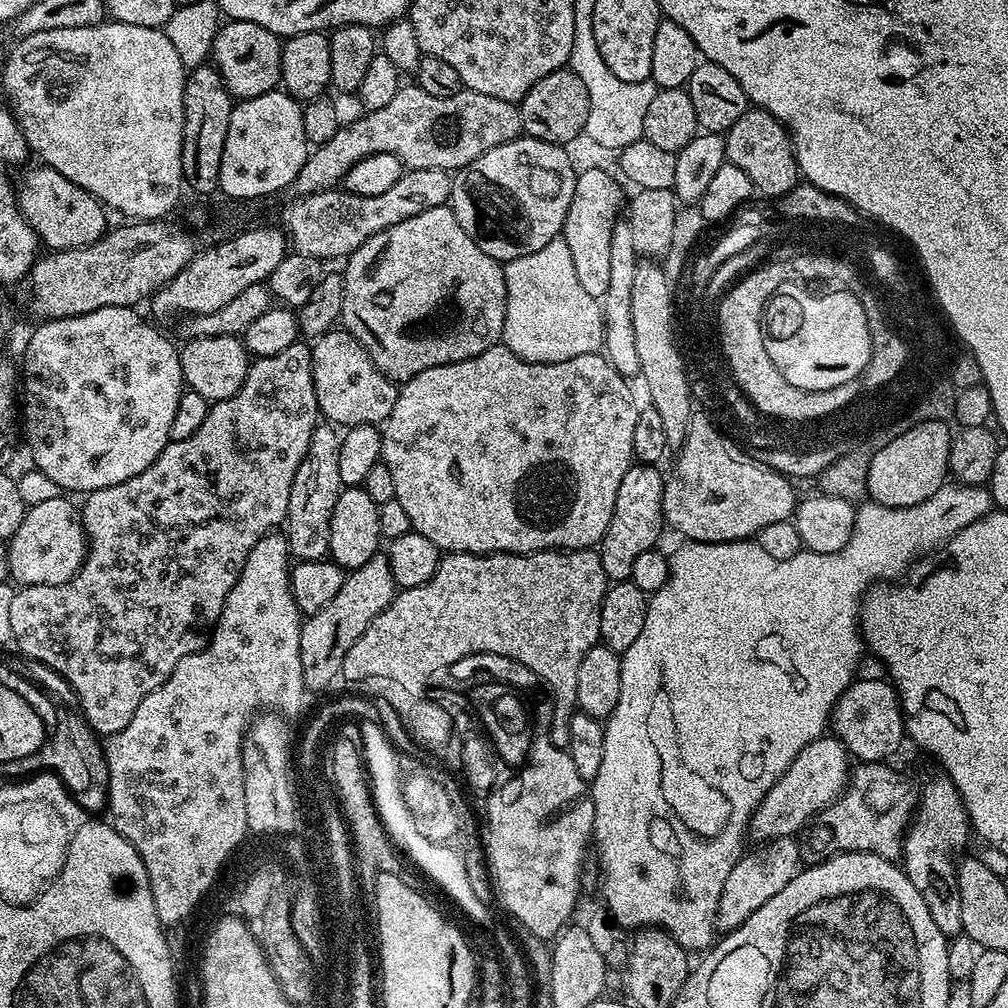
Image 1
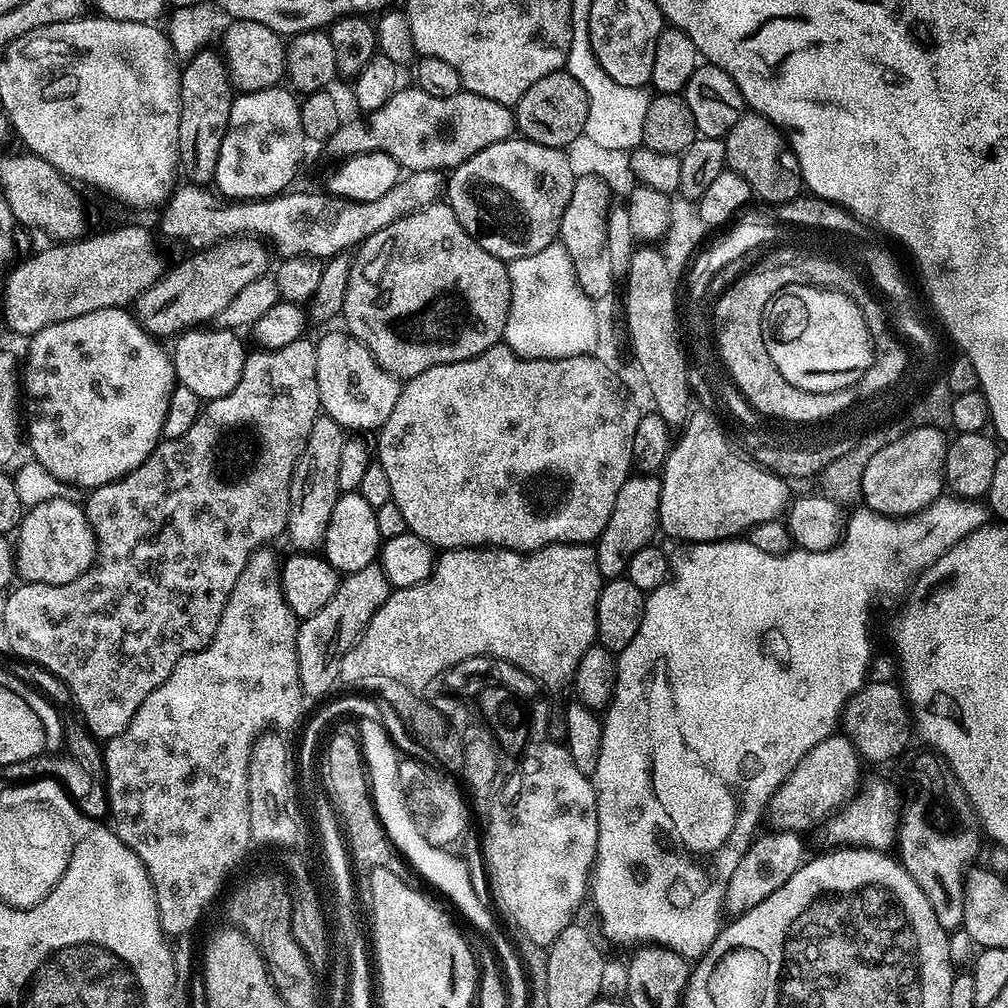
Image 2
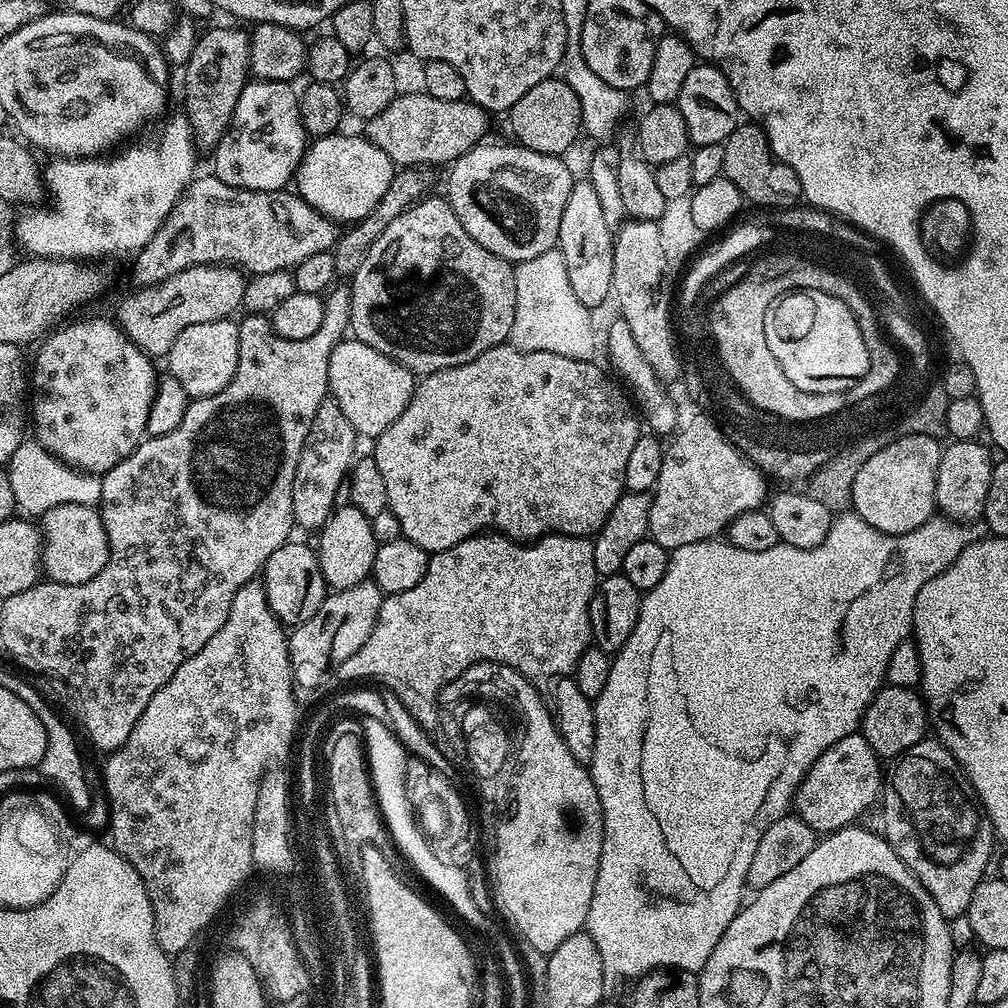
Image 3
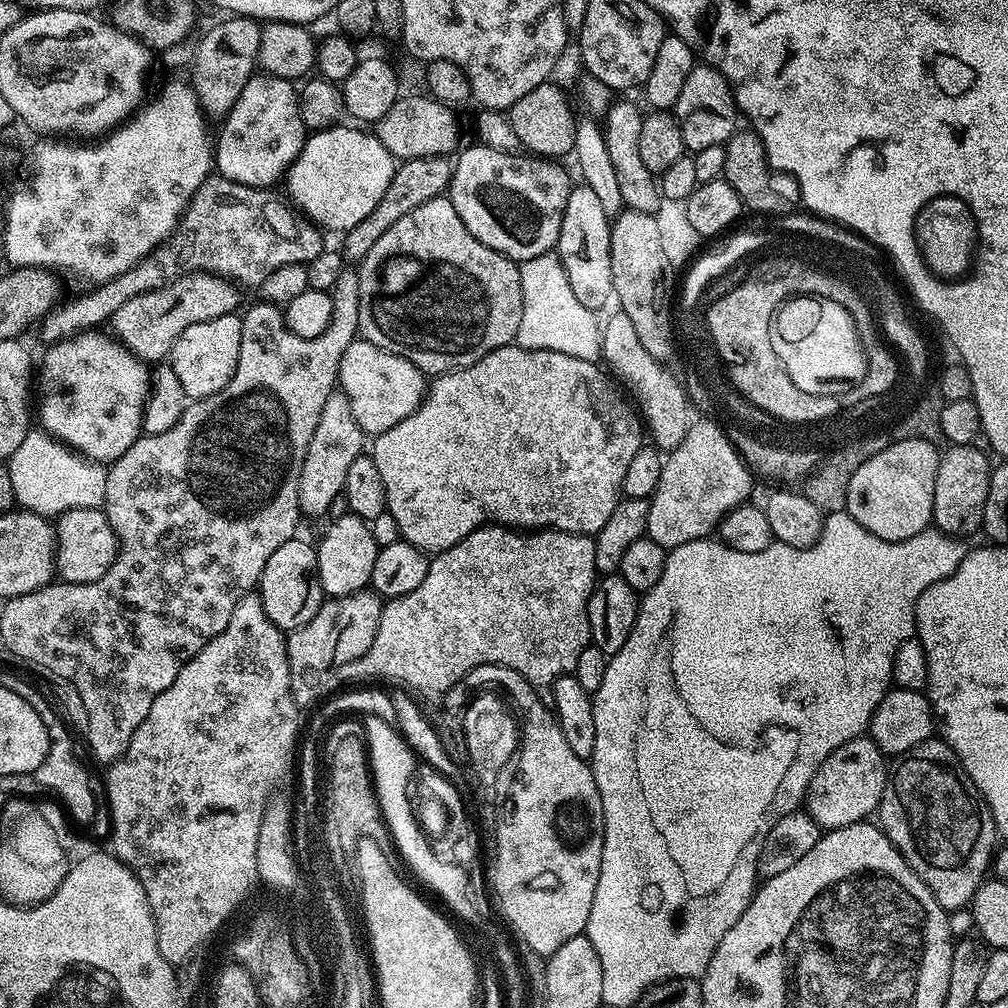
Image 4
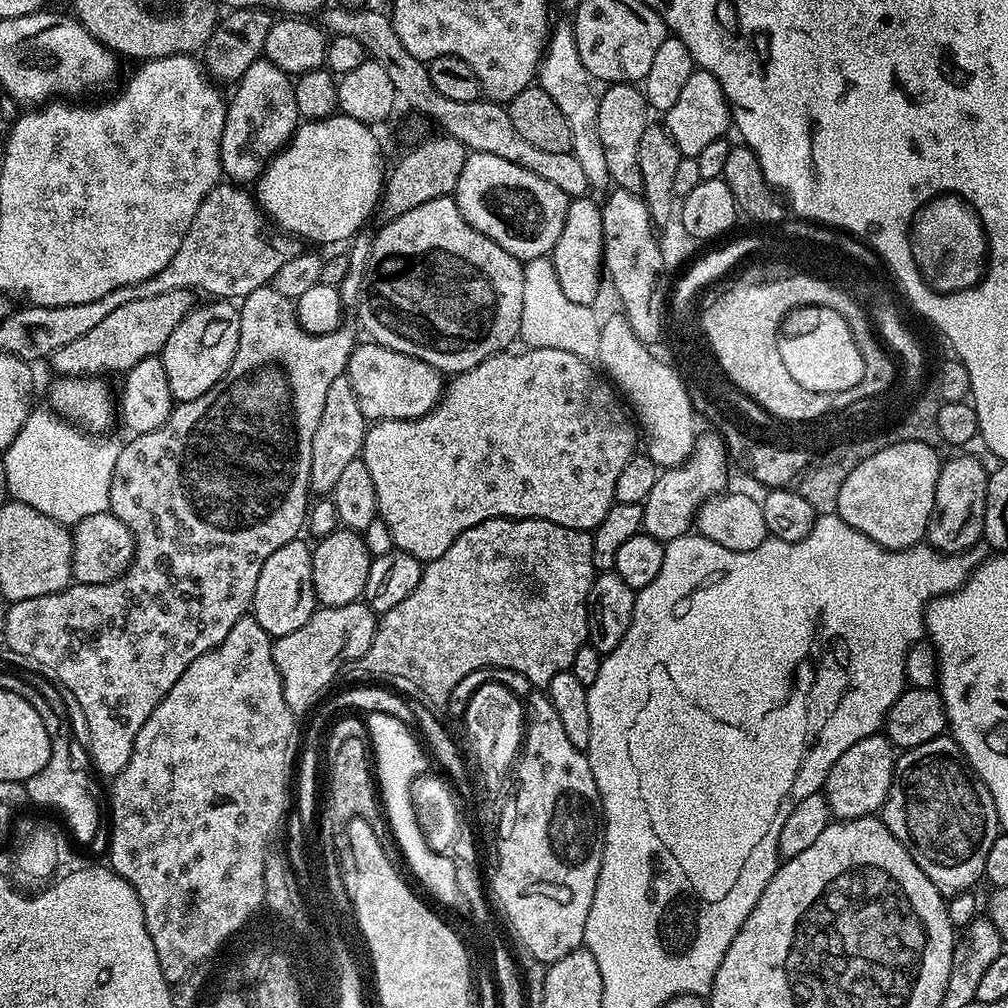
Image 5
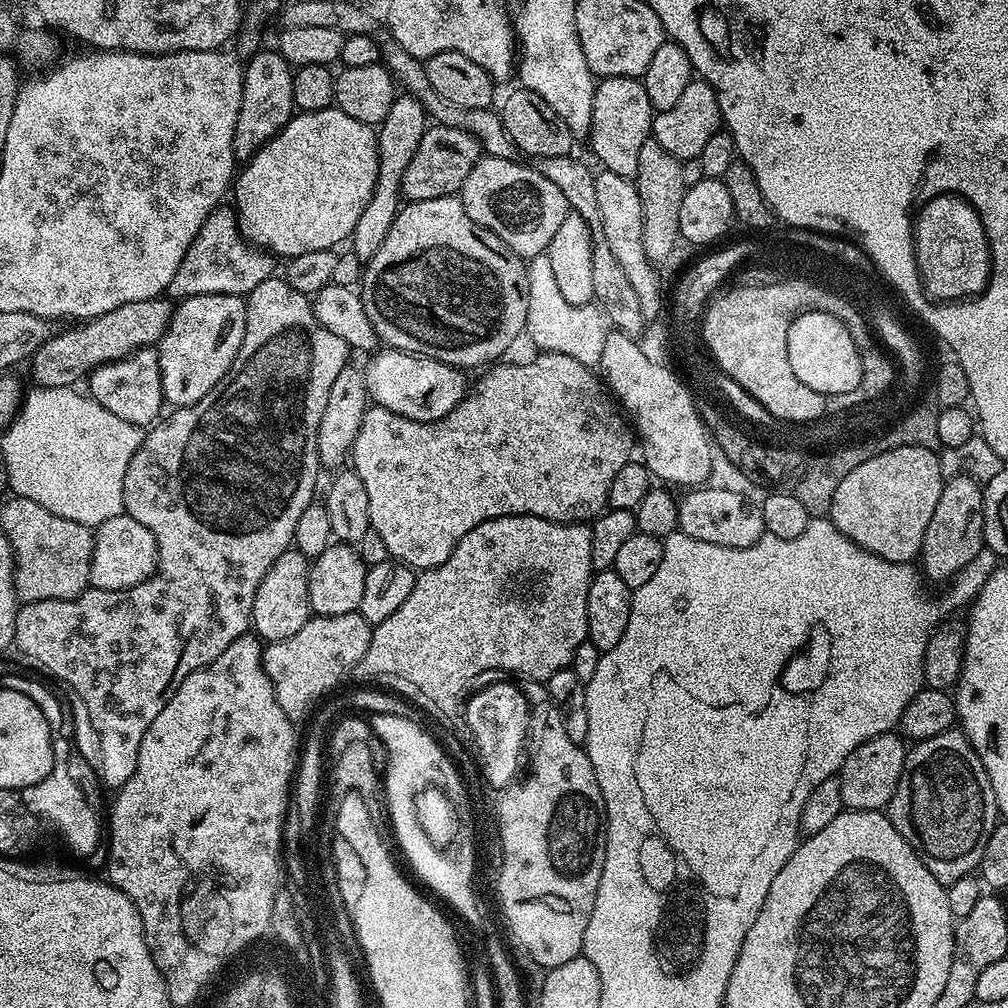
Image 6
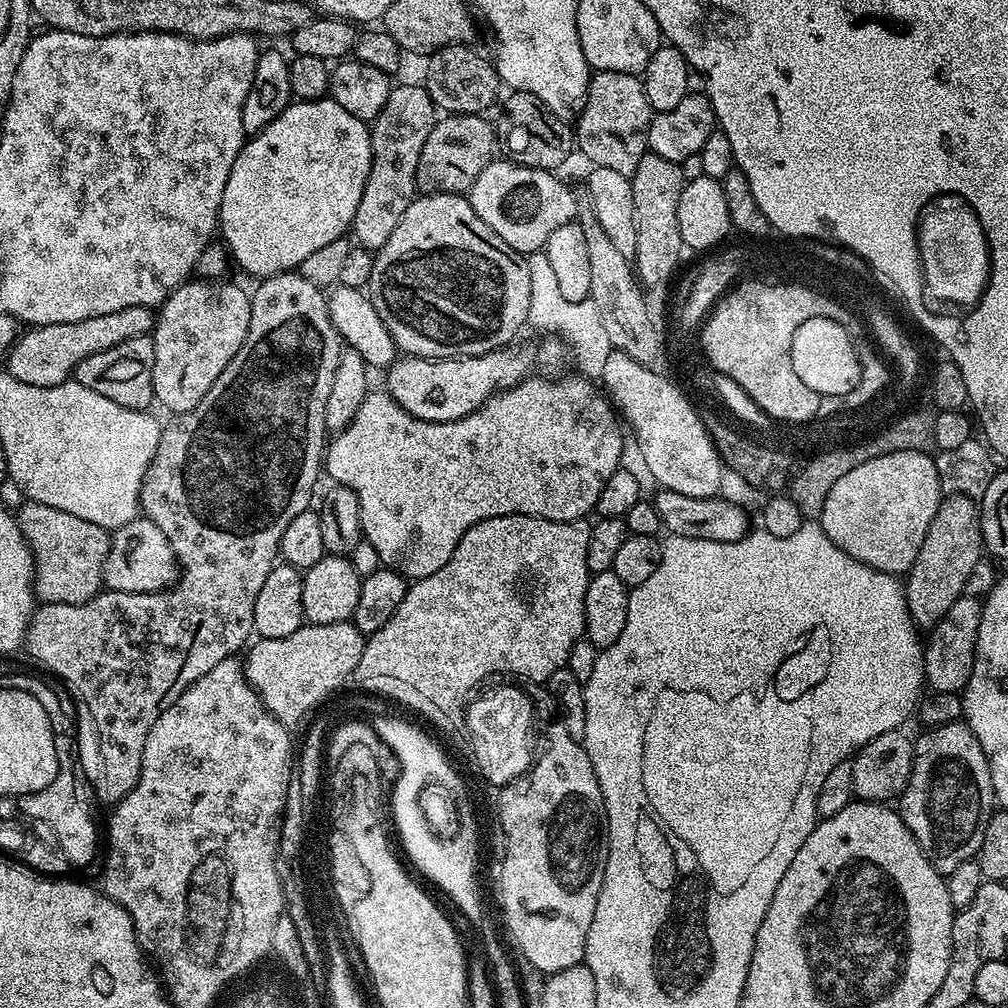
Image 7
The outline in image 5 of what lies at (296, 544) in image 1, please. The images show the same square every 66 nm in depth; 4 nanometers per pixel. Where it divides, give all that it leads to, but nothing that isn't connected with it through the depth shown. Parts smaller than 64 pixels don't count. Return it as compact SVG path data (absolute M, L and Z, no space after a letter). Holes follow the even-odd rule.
M346 374L334 378L326 393L318 430L314 430L314 442L310 442L310 488L313 493L331 494L334 482L338 482L347 464L354 462L363 453L364 435L368 433L369 427L369 421L364 419L358 407L358 397L354 395L350 378Z

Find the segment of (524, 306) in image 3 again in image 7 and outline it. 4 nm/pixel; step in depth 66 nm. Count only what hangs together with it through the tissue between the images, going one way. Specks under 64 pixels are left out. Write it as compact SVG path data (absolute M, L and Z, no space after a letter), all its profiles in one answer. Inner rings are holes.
M543 250L527 253L530 270L530 310L528 324L541 328L544 334L555 334L570 349L570 356L576 359L581 373L588 378L599 378L606 367L606 358L614 350L606 330L602 327L602 314L598 314L598 306L592 299L582 302L569 302L558 287L554 270L550 266L550 258L546 258Z

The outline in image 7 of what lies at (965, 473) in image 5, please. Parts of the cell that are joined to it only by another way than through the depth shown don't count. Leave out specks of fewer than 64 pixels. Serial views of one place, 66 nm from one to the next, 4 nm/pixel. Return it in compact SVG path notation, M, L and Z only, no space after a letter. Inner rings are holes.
M969 496L945 497L931 520L930 530L923 538L922 549L909 568L905 580L904 596L907 608L917 627L931 628L963 595L966 582L974 566L984 554L979 507Z

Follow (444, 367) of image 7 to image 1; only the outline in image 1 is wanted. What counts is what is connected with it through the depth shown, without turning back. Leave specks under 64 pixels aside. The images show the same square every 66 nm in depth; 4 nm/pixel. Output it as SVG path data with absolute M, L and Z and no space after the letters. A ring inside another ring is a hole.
M347 330L325 332L311 345L312 381L319 415L333 425L379 425L390 414L396 401L397 389L374 366L374 362Z

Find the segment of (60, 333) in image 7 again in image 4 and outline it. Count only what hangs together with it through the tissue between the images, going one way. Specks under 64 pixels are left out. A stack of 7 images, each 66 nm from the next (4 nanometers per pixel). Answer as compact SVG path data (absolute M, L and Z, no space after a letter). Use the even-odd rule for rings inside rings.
M208 272L179 276L176 280L168 281L165 288L138 294L119 310L114 310L110 321L111 335L137 359L145 362L163 361L186 326L233 315L241 307L240 296L236 292L239 291L234 284L211 276Z

